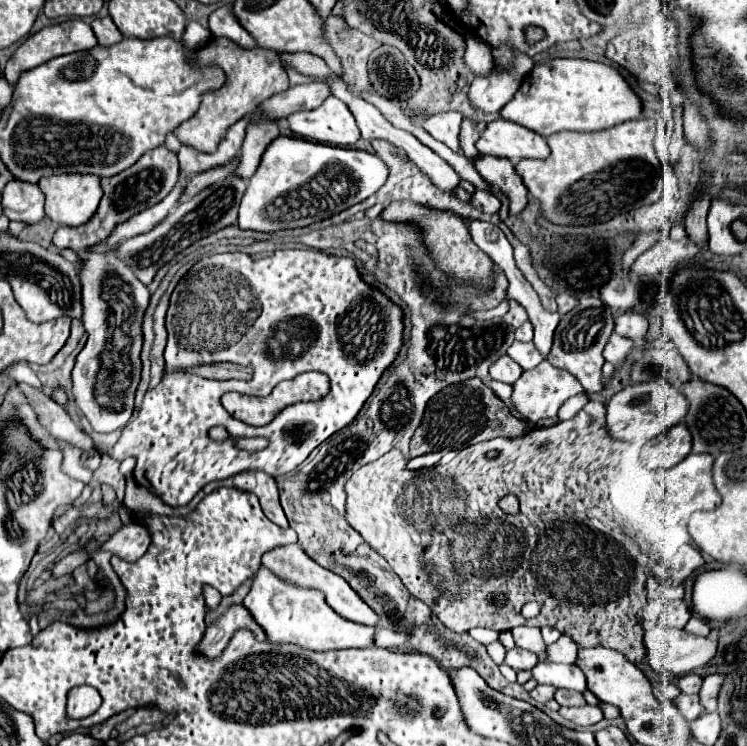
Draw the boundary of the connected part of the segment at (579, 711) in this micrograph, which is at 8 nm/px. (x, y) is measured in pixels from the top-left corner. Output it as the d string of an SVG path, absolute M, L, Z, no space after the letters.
M588 704L582 706L582 708L560 708L558 712L566 720L570 720L570 722L574 722L578 726L584 726L584 728L588 728L588 726L592 726L592 724L596 724L596 722L600 722L604 718L604 714L602 714L602 710L598 706L588 706Z

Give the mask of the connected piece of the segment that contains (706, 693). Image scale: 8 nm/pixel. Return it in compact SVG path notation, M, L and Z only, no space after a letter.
M710 674L710 676L704 678L702 690L700 690L700 702L706 708L706 712L714 712L716 710L716 702L718 702L718 692L722 688L722 680L724 680L724 674Z

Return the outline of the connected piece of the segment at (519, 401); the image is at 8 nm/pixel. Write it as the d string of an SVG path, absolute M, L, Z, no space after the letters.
M544 360L542 364L538 364L536 368L522 372L522 376L514 382L514 392L512 392L512 404L516 406L516 410L526 416L532 422L538 422L542 418L552 418L558 414L560 406L574 394L582 392L582 384L570 374L564 372L560 368L554 368L548 360Z

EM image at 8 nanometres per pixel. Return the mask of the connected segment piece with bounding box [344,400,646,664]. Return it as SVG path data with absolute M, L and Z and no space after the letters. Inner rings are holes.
M588 400L588 404L580 410L580 414L572 420L566 422L558 422L550 428L534 428L532 432L520 436L520 438L494 438L488 442L478 442L474 446L468 446L464 450L460 450L460 454L448 462L448 464L436 464L432 468L422 468L422 470L408 470L406 468L406 458L402 456L402 452L398 450L390 450L384 456L380 456L378 460L362 466L360 470L356 470L350 480L344 486L346 492L346 522L360 532L360 536L366 540L366 544L370 544L374 550L378 550L378 554L382 558L388 560L388 564L392 566L392 570L398 574L398 578L402 580L402 584L408 588L408 592L422 600L426 606L430 606L430 610L440 618L440 622L454 630L454 632L468 632L474 626L482 626L482 628L492 628L492 630L512 630L516 626L552 626L556 630L560 630L562 634L568 634L574 638L574 642L578 646L606 646L612 650L618 650L626 656L626 660L630 662L640 662L646 656L646 648L644 648L644 630L640 626L640 600L638 594L634 592L634 582L636 582L636 558L634 554L628 550L628 546L624 544L624 540L610 540L610 536L602 536L602 532L598 532L598 528L590 528L590 524L594 524L594 504L598 504L598 488L602 488L602 484L606 484L606 468L610 468L610 480L614 480L614 476L618 476L618 472L622 472L622 462L620 456L624 452L624 448L628 446L628 442L620 442L610 438L610 434L606 432L606 406L602 402L596 400ZM488 450L498 450L498 456L488 458L486 452ZM506 494L514 494L520 502L520 512L518 514L506 514L500 510L498 502L500 498L504 498ZM492 592L504 594L508 604L502 608L498 606L494 600L488 600L488 596ZM526 602L538 602L542 606L540 614L536 618L522 618L520 608Z

